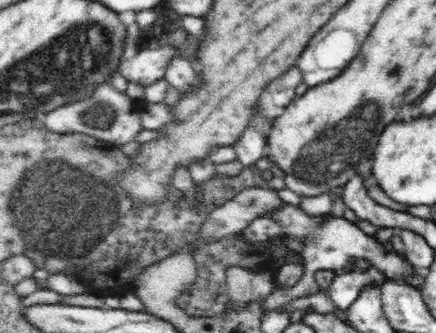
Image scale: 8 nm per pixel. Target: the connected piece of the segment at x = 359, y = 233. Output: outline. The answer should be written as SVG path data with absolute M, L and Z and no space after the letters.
M283 204L283 208L267 212L263 217L271 217L271 219L281 223L286 235L293 235L293 237L303 241L301 255L304 265L301 280L293 286L276 288L265 298L262 306L263 311L280 309L293 299L307 296L317 288L317 282L314 277L317 270L339 272L339 270L348 268L353 259L363 258L363 260L367 260L370 266L374 266L387 281L393 280L399 284L407 284L405 278L413 272L412 264L407 259L403 259L396 251L385 251L374 237L366 235L357 225L344 217L335 217L330 213L320 216L309 216L298 206L293 207L290 204Z

